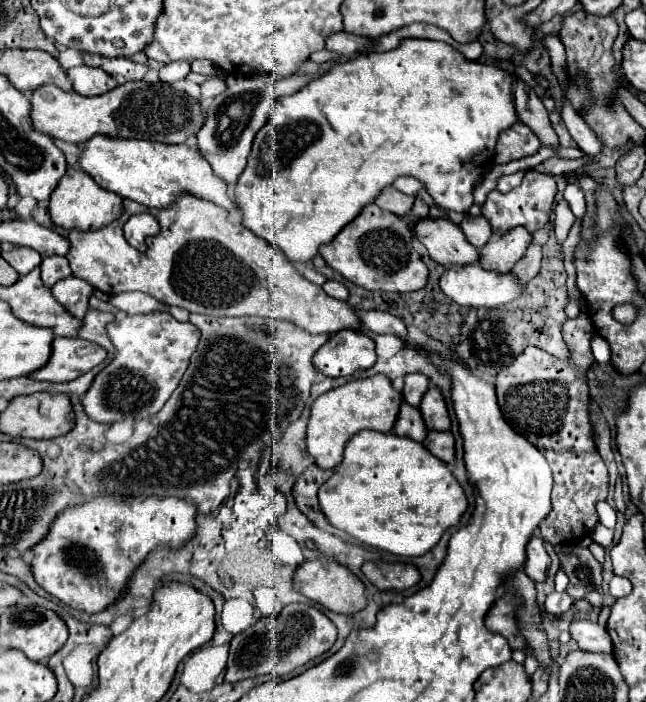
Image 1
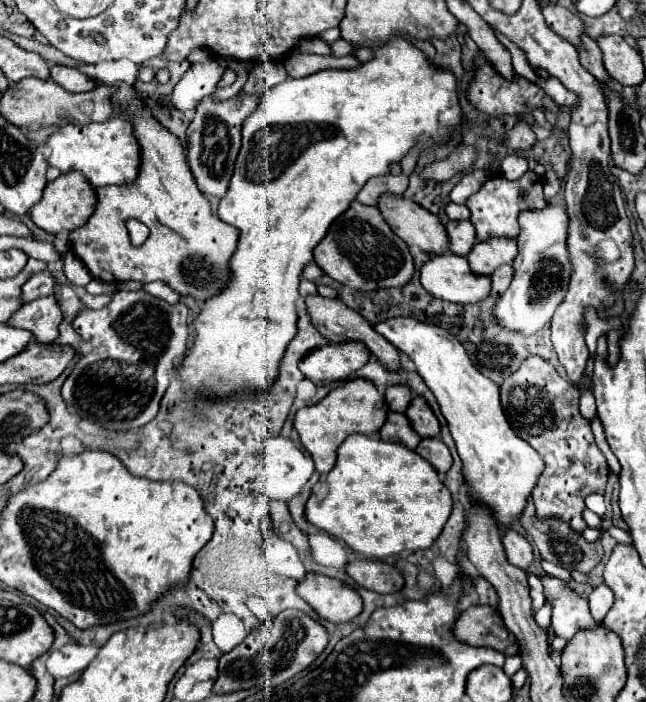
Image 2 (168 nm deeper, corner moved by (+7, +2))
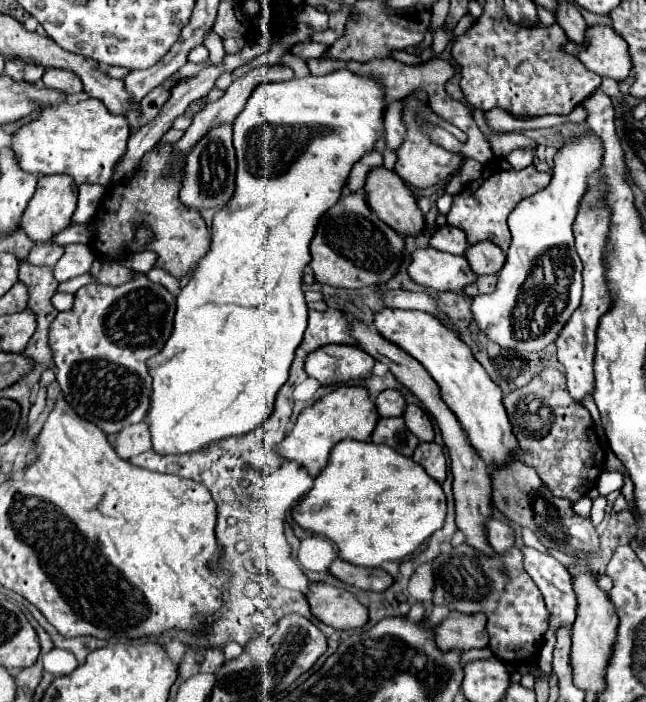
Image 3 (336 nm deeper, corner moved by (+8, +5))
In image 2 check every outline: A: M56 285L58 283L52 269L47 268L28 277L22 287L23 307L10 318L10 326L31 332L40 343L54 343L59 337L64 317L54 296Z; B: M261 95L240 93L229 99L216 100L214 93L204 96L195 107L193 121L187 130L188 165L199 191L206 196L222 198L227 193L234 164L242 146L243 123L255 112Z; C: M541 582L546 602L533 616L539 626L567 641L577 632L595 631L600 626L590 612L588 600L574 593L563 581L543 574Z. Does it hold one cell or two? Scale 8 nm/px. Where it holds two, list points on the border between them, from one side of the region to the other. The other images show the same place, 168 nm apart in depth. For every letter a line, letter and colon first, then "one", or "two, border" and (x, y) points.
A: two, border (53, 295), (36, 297), (24, 303)
B: one
C: two, border (546, 601), (552, 607), (549, 622), (550, 629)

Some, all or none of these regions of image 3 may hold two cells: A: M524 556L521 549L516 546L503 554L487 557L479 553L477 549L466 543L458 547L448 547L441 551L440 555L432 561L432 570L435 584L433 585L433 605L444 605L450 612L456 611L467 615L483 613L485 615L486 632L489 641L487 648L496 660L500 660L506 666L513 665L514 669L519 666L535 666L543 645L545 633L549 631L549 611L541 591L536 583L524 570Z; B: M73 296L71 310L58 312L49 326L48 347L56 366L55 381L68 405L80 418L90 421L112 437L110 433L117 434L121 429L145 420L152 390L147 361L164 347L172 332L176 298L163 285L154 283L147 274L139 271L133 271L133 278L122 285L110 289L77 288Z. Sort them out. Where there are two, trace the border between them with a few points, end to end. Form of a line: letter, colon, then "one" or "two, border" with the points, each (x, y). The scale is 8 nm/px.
A: one
B: one

